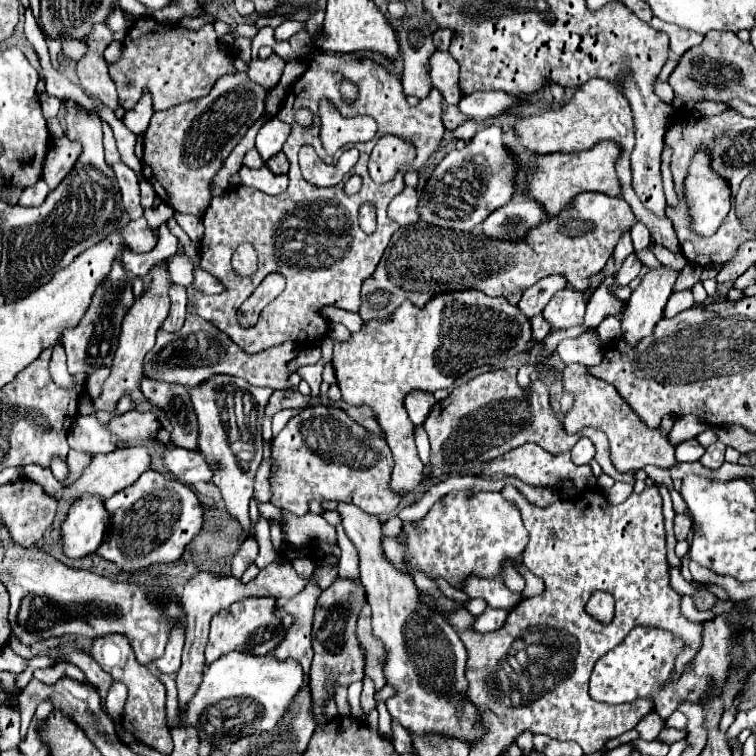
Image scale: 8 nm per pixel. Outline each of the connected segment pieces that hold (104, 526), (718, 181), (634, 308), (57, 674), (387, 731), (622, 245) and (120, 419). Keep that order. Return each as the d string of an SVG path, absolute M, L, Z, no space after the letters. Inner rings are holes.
M82 495L76 499L62 523L62 547L68 557L84 557L94 553L110 527L110 513L98 495Z
M696 153L686 179L686 201L692 213L692 229L700 235L714 235L730 211L730 187L710 169L706 153Z
M670 267L660 271L648 271L642 277L642 283L632 293L622 311L622 339L634 347L638 339L652 335L656 323L662 319L664 305L674 291L674 281L678 273Z
M66 661L54 663L54 665L46 667L46 669L38 669L38 671L34 671L34 677L36 677L38 681L42 681L42 683L52 685L52 683L56 683L60 677L64 677L64 673L66 673L68 677L72 677L72 679L84 681L84 673L82 673L82 671L80 671L76 665L66 663Z
M378 702L376 709L379 712L378 732L382 736L391 739L393 735L391 727L391 715L386 708L385 702Z
M627 231L626 233L622 234L618 245L616 245L613 256L615 260L615 274L621 268L624 260L628 255L634 252L634 246L632 239L630 237L630 232Z
M128 411L124 415L112 417L106 429L124 443L150 441L160 429L160 421L154 413L146 411Z

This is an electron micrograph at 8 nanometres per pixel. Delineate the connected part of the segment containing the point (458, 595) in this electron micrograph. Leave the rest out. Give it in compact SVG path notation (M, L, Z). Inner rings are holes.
M436 579L435 583L438 585L443 594L451 599L463 601L469 599L469 597L463 591L454 589L443 579Z

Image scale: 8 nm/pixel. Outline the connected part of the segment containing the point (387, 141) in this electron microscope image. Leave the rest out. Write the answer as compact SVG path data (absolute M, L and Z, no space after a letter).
M393 135L381 137L372 150L368 162L370 177L376 183L387 183L392 180L401 165L414 161L416 147Z

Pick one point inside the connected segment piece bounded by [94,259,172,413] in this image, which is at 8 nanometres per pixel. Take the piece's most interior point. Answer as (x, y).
(146, 316)

